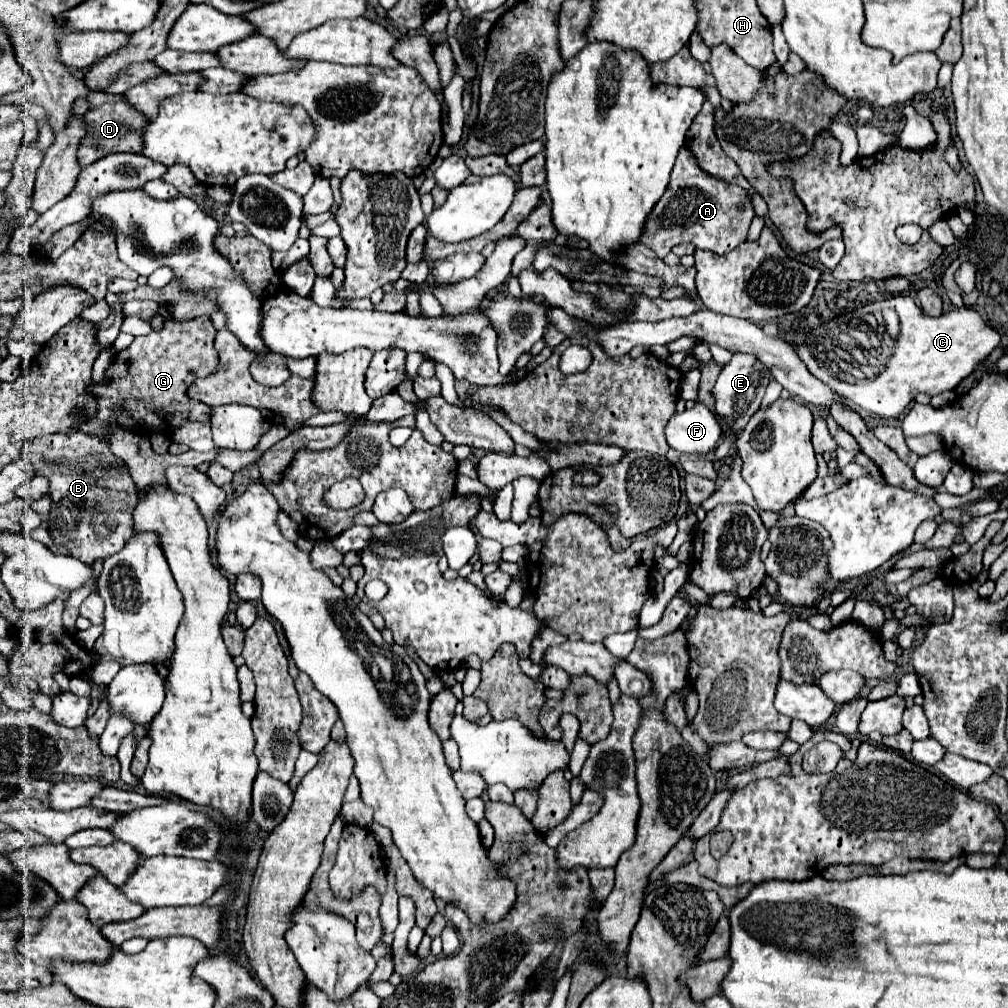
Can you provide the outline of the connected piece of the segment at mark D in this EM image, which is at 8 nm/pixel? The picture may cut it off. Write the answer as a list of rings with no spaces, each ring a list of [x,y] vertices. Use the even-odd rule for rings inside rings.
[[[85,91],[85,99],[89,103],[89,111],[85,113],[87,121],[87,135],[79,143],[77,159],[81,167],[95,163],[97,159],[109,153],[135,153],[141,147],[141,131],[147,125],[147,119],[137,113],[121,95],[105,95],[95,91]]]

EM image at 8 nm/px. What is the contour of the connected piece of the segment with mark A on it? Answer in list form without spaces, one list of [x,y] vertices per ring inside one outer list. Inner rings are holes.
[[[681,147],[677,163],[671,173],[671,183],[659,203],[653,207],[641,243],[653,249],[661,259],[679,243],[693,243],[697,249],[713,251],[719,255],[729,253],[737,245],[745,243],[749,223],[753,219],[753,207],[747,199],[747,191],[709,177],[703,173],[687,147]],[[743,203],[743,209],[739,207]]]

